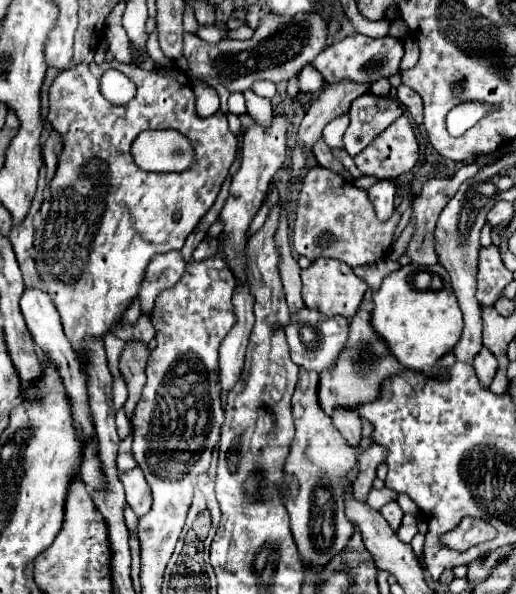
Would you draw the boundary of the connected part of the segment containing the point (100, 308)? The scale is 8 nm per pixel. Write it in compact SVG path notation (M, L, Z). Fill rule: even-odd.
M106 60L102 64L82 62L74 68L60 70L48 90L48 122L62 134L64 152L40 210L42 224L34 236L36 270L40 274L42 288L50 294L56 310L60 312L66 338L70 340L82 370L86 370L86 362L82 360L84 342L94 336L104 340L104 336L122 320L124 312L138 296L148 262L156 254L166 254L168 250L180 250L184 246L188 234L214 204L238 150L236 136L230 132L226 116L222 112L208 118L198 116L192 84L178 78L186 78L186 74L182 70L142 70L118 60ZM106 68L120 70L136 84L136 96L128 104L112 106L98 92L98 78ZM148 128L174 128L188 136L196 150L192 168L178 174L146 172L138 168L132 160L130 146L134 138Z

